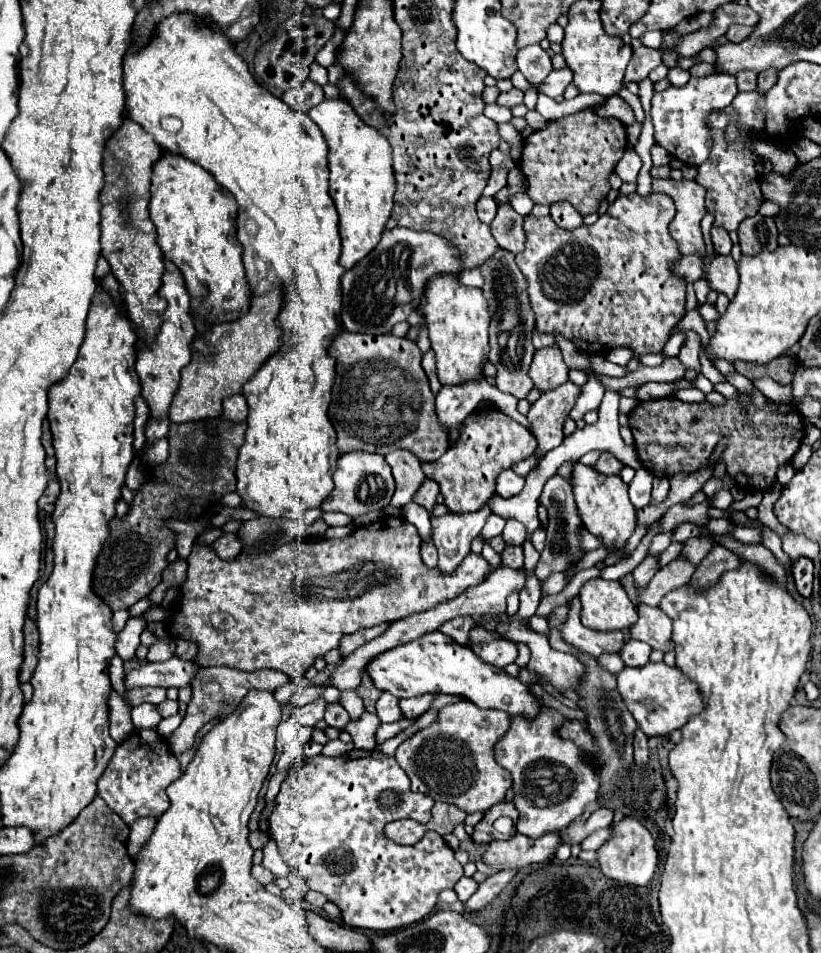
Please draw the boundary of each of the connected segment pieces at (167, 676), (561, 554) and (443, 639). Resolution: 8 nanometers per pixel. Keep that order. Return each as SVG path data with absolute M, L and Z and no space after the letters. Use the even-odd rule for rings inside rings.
M167 659L161 663L143 663L137 669L131 669L129 673L125 673L125 687L133 689L133 687L181 687L181 685L189 685L191 677L195 675L195 671L199 669L199 665L195 665L193 661L183 661L183 659Z
M561 475L551 477L545 487L543 493L539 497L539 503L549 511L549 523L547 523L547 541L545 541L545 549L541 551L541 559L537 563L537 577L545 579L555 571L565 571L567 565L577 557L579 553L579 529L583 527L581 517L575 509L575 499L571 497L571 483L567 479L563 479Z
M441 631L427 633L417 641L381 653L367 665L367 673L377 689L387 691L397 699L419 697L423 693L461 695L479 709L499 709L511 717L523 715L529 721L535 719L543 707L541 699L537 699L517 677L511 677L503 669L481 661L467 645L451 641L451 637L443 635Z

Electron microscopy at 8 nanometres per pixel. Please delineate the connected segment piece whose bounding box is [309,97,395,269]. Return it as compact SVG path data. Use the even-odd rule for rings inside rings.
M337 97L323 101L309 111L309 117L319 125L329 145L329 195L339 213L339 235L341 235L341 257L339 263L351 269L367 253L375 249L391 217L395 179L391 167L391 145L377 133L377 129L365 125L353 107Z

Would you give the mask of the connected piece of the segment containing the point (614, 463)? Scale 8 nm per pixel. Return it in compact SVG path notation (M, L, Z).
M601 453L595 469L599 469L599 473L603 473L603 475L619 475L619 471L623 469L623 463L617 457L613 457L611 453Z

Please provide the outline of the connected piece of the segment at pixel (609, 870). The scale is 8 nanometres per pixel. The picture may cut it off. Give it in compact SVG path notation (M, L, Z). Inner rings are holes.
M623 817L621 821L613 823L611 829L613 829L611 837L605 841L605 845L597 849L597 861L603 875L627 885L647 885L655 875L659 857L651 833L635 817Z

